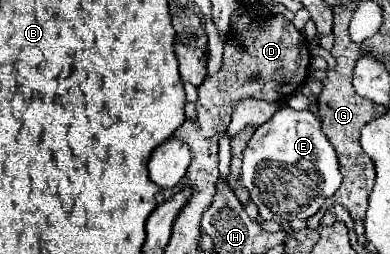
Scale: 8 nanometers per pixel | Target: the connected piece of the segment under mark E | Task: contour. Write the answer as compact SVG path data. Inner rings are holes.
M281 106L269 122L255 130L243 150L241 180L263 220L283 224L295 218L311 218L319 212L325 198L337 192L341 178L335 148L321 132L321 122L309 110L297 112L289 106Z

